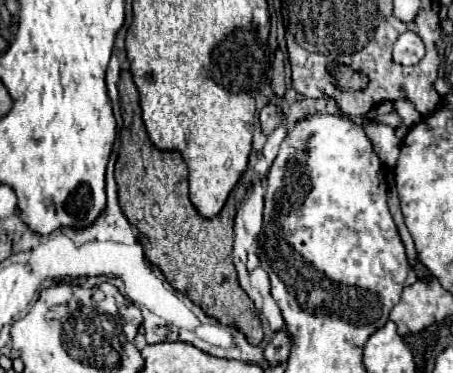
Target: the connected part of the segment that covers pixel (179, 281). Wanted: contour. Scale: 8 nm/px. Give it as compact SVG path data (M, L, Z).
M129 72L121 74L121 80L117 84L119 88L119 98L123 100L123 110L127 112L127 128L129 128L129 138L121 140L121 150L115 164L115 180L119 186L119 206L123 210L123 214L127 216L127 220L131 222L131 226L135 226L139 230L141 240L149 246L143 248L145 258L157 266L165 280L179 290L181 294L185 294L193 304L197 304L207 316L215 318L217 322L225 324L225 326L235 326L239 332L245 334L245 338L249 340L249 344L257 346L263 340L263 328L259 322L259 312L255 308L255 304L249 300L249 296L241 290L239 282L237 282L237 272L231 260L231 252L233 252L233 218L237 212L237 198L235 196L245 196L245 186L243 182L249 182L247 178L243 178L237 188L231 192L227 204L225 204L225 212L221 212L221 218L213 218L207 220L203 216L199 216L199 212L193 208L193 204L189 202L189 188L187 188L187 166L183 162L183 158L177 152L161 152L157 150L147 136L147 130L143 126L141 120L141 107L137 88L133 84L133 78Z

